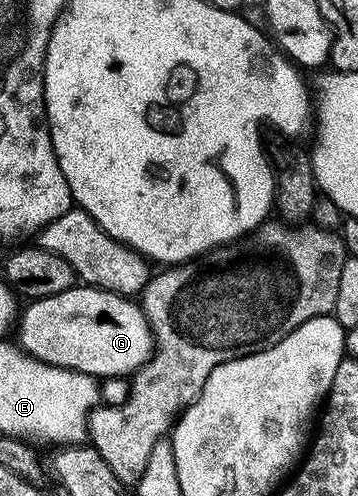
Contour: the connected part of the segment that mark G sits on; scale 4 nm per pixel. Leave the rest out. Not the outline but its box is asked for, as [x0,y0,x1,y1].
[18,284,152,380]

